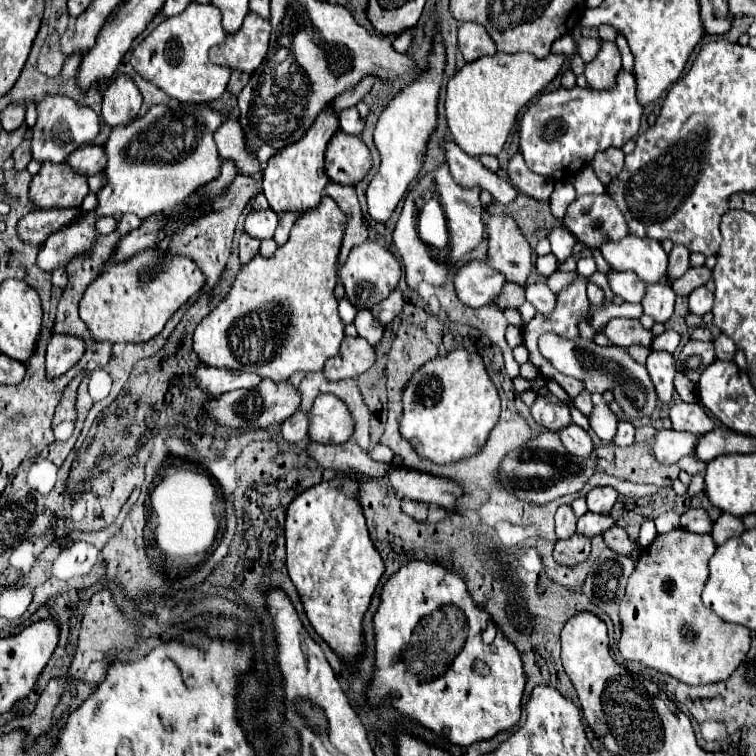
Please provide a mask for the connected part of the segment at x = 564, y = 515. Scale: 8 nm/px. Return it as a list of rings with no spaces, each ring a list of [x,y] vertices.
[[[560,505],[556,511],[556,537],[570,539],[576,533],[576,517],[570,505]]]

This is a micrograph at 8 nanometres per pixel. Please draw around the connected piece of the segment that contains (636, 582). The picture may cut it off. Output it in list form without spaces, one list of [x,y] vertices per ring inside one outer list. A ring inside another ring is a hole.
[[[674,529],[666,535],[658,535],[656,541],[646,547],[640,555],[640,561],[628,579],[626,597],[622,601],[620,619],[622,619],[622,639],[620,653],[628,661],[638,661],[650,669],[672,675],[674,679],[688,685],[706,685],[718,683],[730,677],[730,673],[740,665],[744,655],[750,649],[750,629],[742,625],[732,625],[720,621],[714,613],[710,613],[700,593],[708,581],[708,561],[714,555],[716,545],[708,533],[696,535],[686,529]]]

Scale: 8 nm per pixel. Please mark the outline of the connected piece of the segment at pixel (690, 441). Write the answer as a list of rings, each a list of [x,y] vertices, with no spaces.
[[[660,429],[652,439],[652,453],[662,465],[678,463],[682,457],[692,455],[692,445],[696,445],[696,435],[680,433],[674,429]]]

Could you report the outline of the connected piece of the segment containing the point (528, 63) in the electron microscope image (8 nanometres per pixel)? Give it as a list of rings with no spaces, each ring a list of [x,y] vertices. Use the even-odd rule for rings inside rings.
[[[496,53],[496,57],[466,63],[448,81],[446,93],[446,121],[454,143],[470,157],[500,155],[520,109],[548,87],[562,63],[564,59],[552,53],[544,59],[536,59],[530,53]]]

